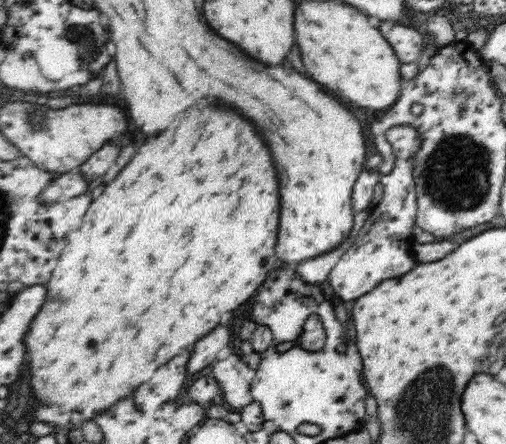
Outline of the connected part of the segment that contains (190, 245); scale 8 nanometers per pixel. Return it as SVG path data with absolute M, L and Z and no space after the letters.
M207 102L179 114L179 118L175 118L163 134L143 144L137 150L137 154L131 158L131 162L121 170L121 174L105 186L101 195L90 203L87 212L83 214L81 226L71 234L68 240L69 246L73 248L65 248L61 252L61 260L59 260L61 266L55 268L55 274L65 278L49 278L43 284L46 290L45 302L39 312L31 318L31 326L23 340L25 361L31 376L29 380L31 392L35 398L41 398L41 402L37 404L47 404L47 406L55 404L61 408L69 408L71 414L83 414L83 410L91 410L91 414L99 414L99 410L107 410L107 406L111 406L113 402L119 402L121 398L129 396L135 386L135 366L139 366L139 372L147 372L149 368L157 370L159 366L165 366L171 358L175 358L177 354L187 350L191 344L207 336L221 322L223 314L233 312L257 292L257 288L265 282L268 274L277 266L278 257L275 256L275 248L278 228L279 184L273 170L271 154L263 144L263 140L253 130L253 126L233 110L217 108Z

